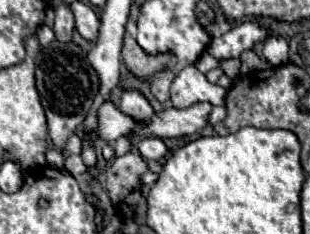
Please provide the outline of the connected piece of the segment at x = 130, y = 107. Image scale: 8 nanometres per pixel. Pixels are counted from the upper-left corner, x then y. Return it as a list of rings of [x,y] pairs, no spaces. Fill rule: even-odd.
[[[136,89],[124,91],[120,111],[134,117],[134,119],[140,119],[140,121],[146,121],[146,119],[150,119],[154,115],[154,109],[152,109],[150,101]]]

